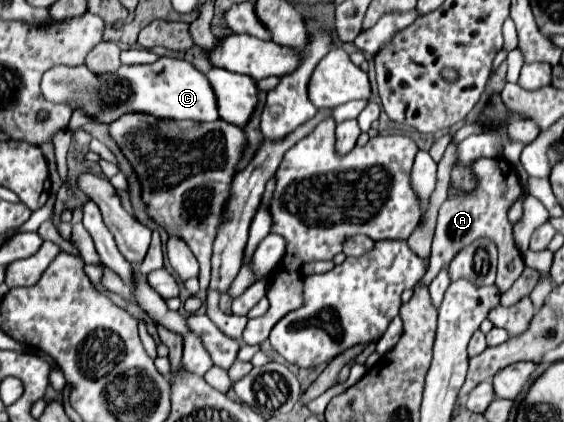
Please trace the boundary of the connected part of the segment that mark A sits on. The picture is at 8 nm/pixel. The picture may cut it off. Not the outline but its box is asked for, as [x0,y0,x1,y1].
[417,157,525,293]

